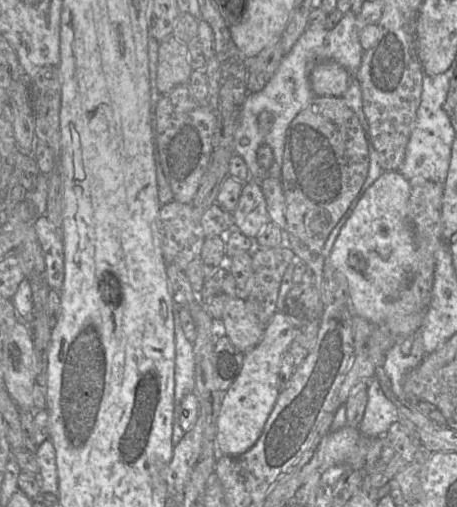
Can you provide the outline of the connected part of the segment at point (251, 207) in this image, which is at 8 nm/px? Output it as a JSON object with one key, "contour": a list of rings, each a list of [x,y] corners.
{"contour":[[[250,179],[243,183],[238,206],[232,214],[234,225],[251,239],[256,239],[271,222],[266,200],[258,182]]]}

